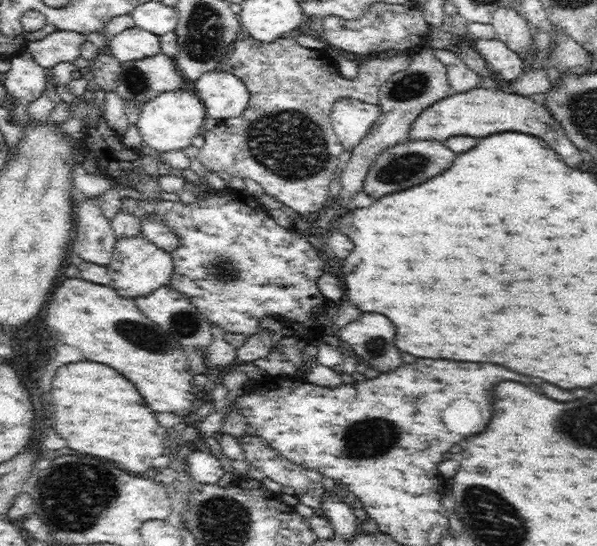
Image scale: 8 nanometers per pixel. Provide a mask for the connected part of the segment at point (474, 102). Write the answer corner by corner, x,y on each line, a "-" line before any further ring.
480,85
475,89
469,89
465,93
456,93
433,103
431,107
423,109
419,117
413,121
409,129
409,137
412,140
437,140
445,142
445,139
458,135
471,135
471,137
489,137
493,133
519,132
528,133
535,137
541,137
547,141
569,167
577,167
581,163
579,149
571,143
564,127
553,117
548,108
533,102
528,96
518,93
509,93
498,89
496,86

